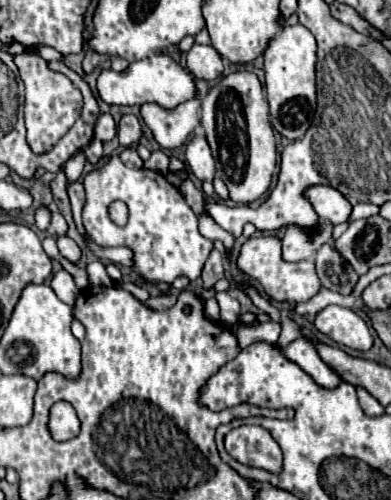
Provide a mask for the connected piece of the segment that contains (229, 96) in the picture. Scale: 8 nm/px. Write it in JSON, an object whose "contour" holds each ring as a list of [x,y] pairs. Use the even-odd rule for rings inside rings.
{"contour":[[[250,71],[220,77],[202,99],[200,125],[216,161],[216,175],[226,183],[230,199],[250,203],[266,193],[276,167],[276,145],[268,119],[268,101],[258,77]]]}

